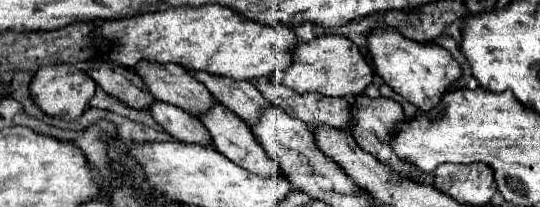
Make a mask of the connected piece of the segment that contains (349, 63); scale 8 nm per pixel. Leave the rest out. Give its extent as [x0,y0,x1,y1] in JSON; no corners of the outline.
[281,36,375,96]

